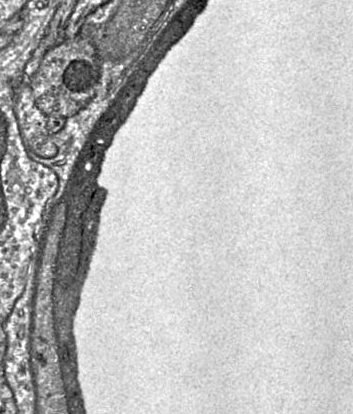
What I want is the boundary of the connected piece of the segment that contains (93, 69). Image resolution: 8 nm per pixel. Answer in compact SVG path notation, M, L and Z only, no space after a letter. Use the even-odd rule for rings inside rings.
M80 35L65 39L50 48L36 70L26 77L36 106L47 116L73 116L87 105L93 96L99 77L99 60L91 41Z

